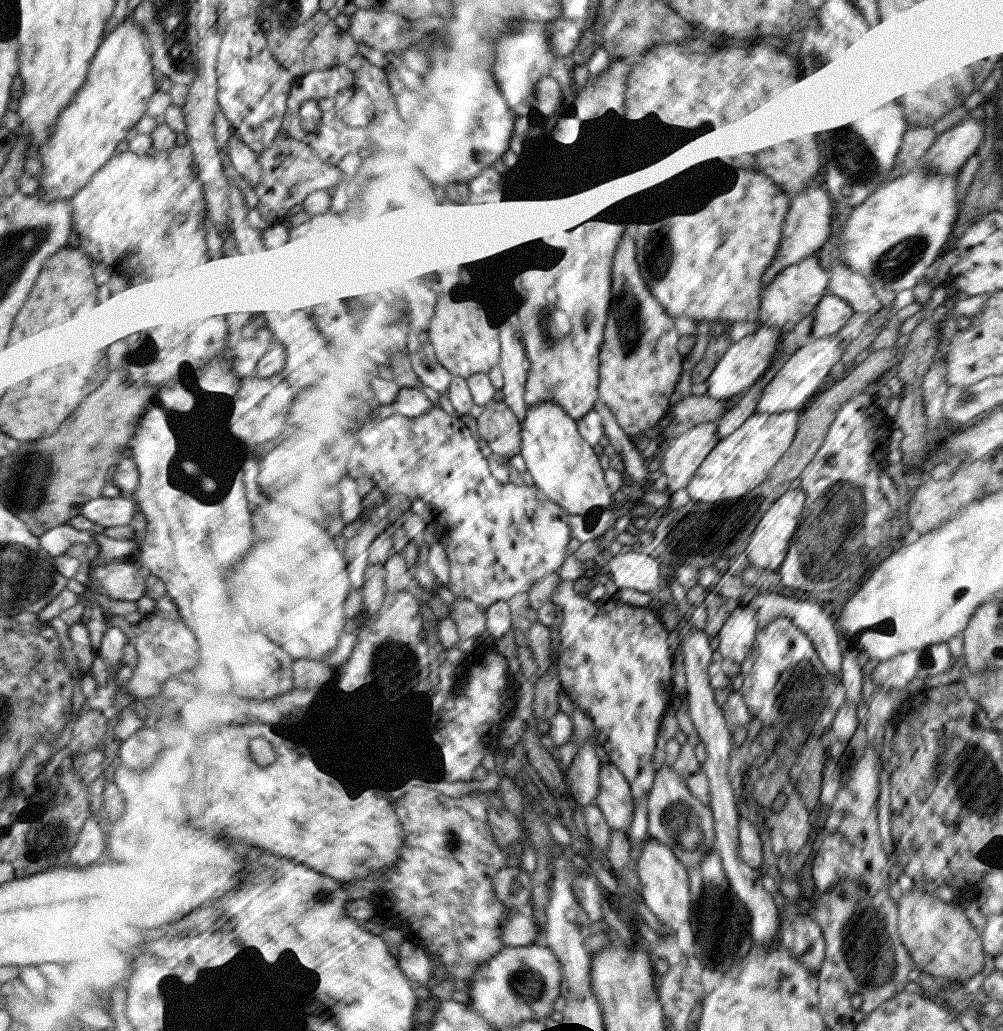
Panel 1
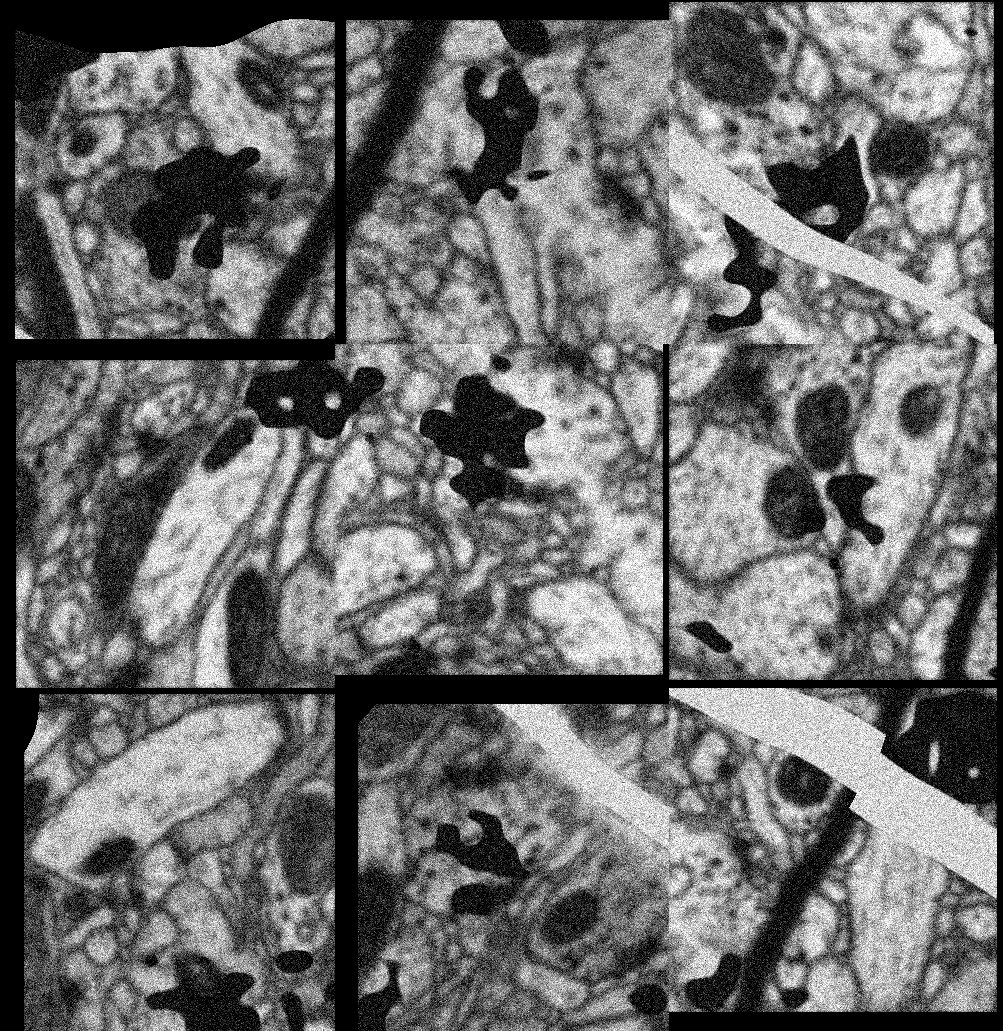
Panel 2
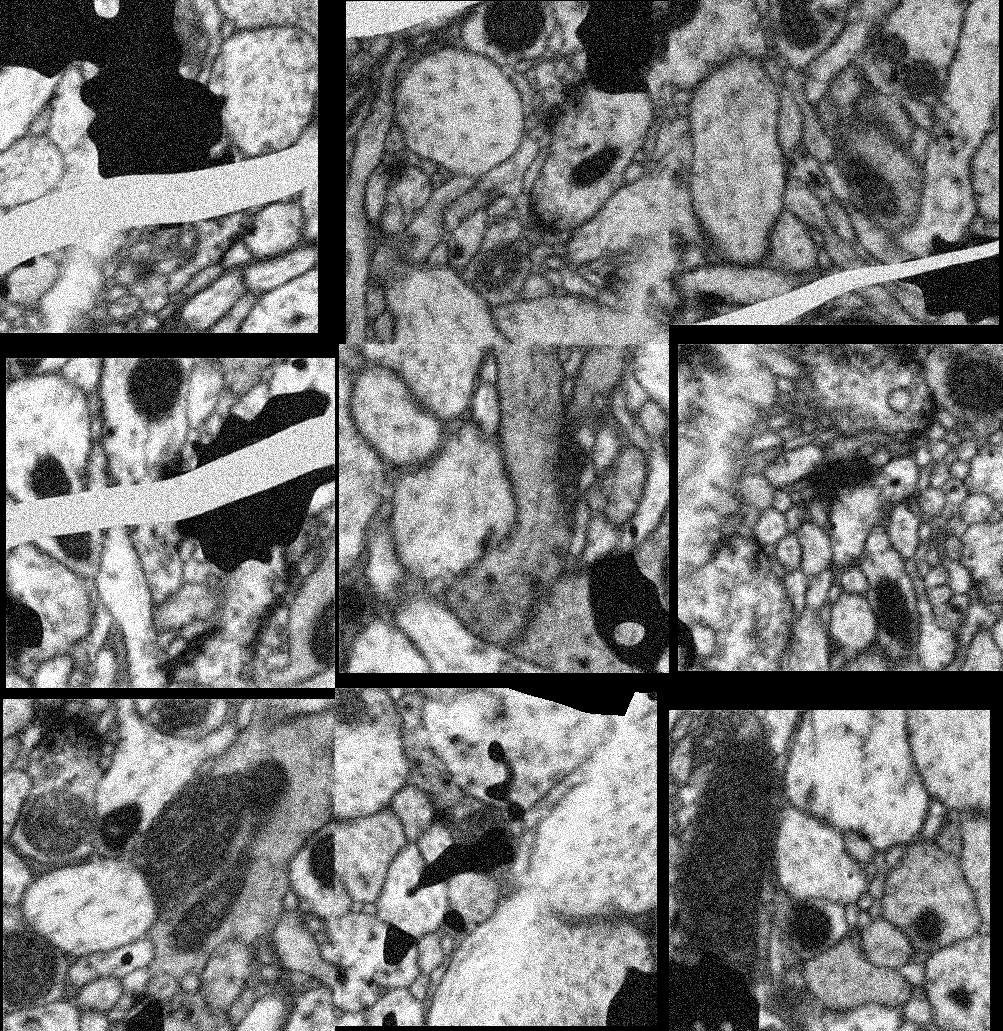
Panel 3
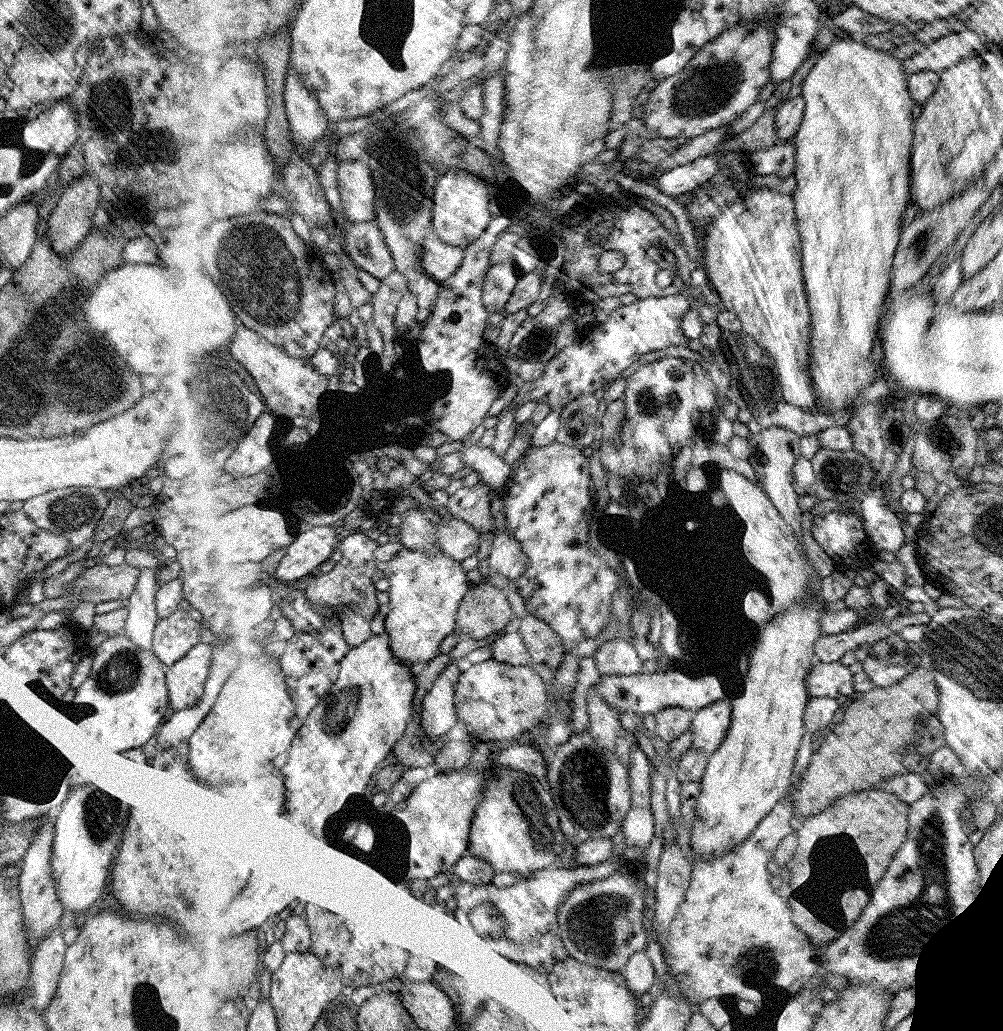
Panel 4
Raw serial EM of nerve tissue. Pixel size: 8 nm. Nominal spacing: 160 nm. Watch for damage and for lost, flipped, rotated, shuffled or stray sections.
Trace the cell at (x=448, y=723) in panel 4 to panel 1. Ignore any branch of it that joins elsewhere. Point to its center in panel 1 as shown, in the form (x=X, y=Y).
(x=512, y=368)

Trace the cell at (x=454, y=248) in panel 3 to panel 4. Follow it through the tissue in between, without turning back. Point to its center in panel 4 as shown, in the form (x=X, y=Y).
(x=770, y=462)

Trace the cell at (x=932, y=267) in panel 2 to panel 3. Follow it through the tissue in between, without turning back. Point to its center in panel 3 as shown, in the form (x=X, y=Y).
(x=818, y=554)

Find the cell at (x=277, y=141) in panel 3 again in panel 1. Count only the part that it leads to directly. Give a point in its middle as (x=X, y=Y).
(x=712, y=255)

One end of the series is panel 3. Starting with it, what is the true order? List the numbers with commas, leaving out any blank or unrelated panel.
3, 4, 1, 2

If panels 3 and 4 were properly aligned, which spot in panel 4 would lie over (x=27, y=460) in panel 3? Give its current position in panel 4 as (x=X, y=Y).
(x=150, y=681)

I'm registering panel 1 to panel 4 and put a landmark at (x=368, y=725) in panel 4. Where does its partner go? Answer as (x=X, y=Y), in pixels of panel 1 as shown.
(x=557, y=283)

